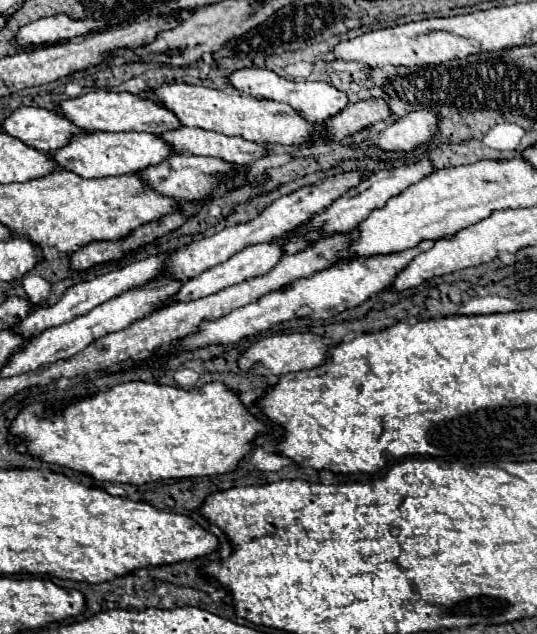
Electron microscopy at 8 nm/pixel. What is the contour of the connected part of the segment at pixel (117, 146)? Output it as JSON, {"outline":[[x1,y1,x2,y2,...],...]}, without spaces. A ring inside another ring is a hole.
{"outline":[[81,132,73,134,69,142,63,148,51,152,51,156,59,168,75,172,81,178,105,178,117,174,137,174,151,164,159,164,171,152,173,150,161,138,147,132]]}

